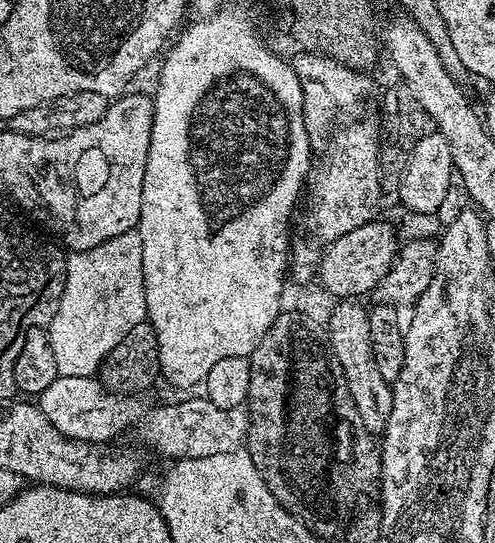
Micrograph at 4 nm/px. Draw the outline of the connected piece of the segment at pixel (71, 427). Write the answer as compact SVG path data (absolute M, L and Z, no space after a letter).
M57 376L46 390L42 390L38 403L42 414L50 420L58 434L91 444L107 445L128 427L139 425L146 415L146 407L139 395L112 392L96 376Z

